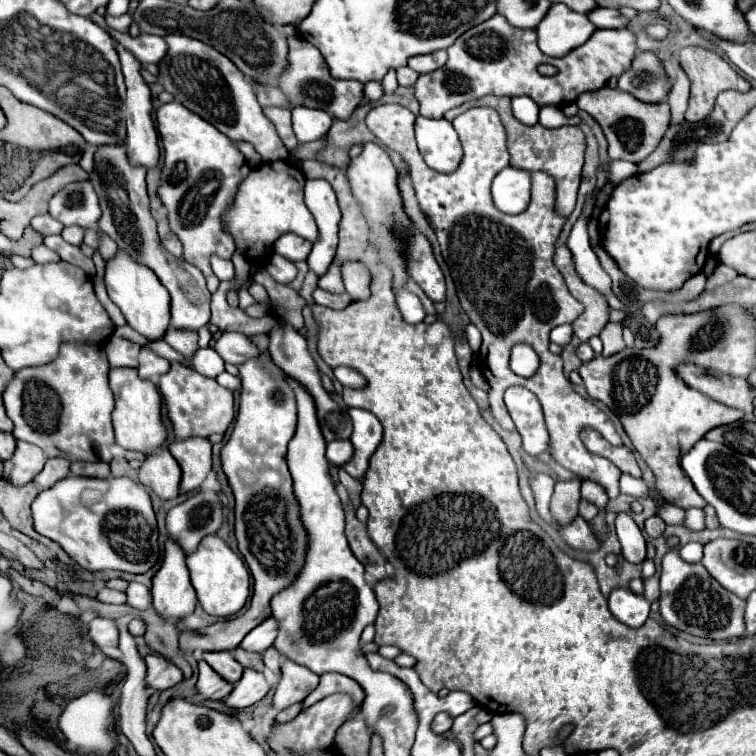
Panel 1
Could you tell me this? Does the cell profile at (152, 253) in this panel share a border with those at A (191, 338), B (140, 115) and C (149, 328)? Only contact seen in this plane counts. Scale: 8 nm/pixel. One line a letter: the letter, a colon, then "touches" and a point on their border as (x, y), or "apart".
A: touches (184, 329)
B: touches (130, 162)
C: touches (155, 276)

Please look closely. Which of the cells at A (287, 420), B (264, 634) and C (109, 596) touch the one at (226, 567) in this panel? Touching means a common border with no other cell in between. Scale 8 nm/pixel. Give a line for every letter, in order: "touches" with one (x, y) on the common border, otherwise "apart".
A: touches (248, 567)
B: apart
C: apart

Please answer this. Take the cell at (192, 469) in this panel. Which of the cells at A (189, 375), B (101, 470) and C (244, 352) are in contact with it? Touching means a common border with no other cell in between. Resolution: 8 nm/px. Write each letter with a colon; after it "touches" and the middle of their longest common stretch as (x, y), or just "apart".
A: touches (192, 436)
B: apart
C: apart

